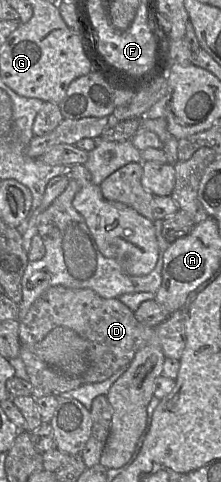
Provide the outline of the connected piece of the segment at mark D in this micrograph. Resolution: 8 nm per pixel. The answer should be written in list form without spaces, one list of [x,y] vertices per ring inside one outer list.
[[[52,286],[32,304],[27,315],[19,322],[19,357],[26,367],[28,381],[32,384],[31,396],[35,399],[52,394],[52,390],[44,381],[44,371],[50,367],[32,352],[32,347],[60,326],[73,330],[87,342],[88,367],[82,376],[83,384],[105,381],[121,367],[128,366],[137,351],[147,345],[159,346],[166,358],[179,360],[186,343],[182,310],[171,313],[159,325],[148,327],[139,323],[134,312],[118,298],[106,299],[87,288]]]

